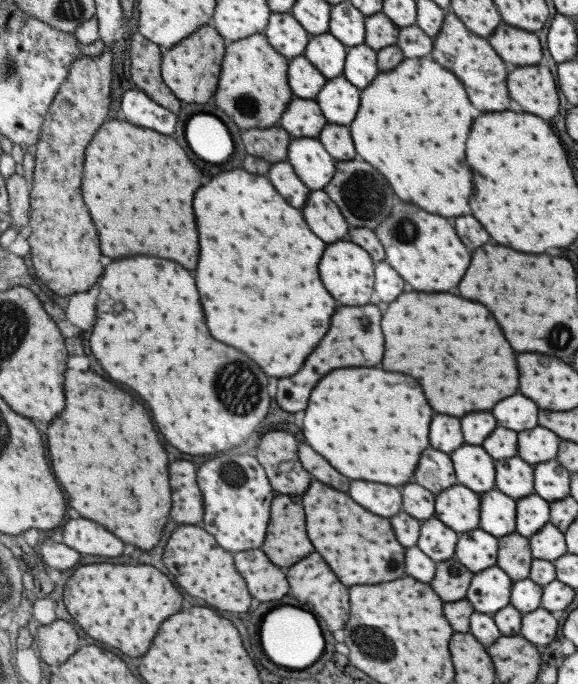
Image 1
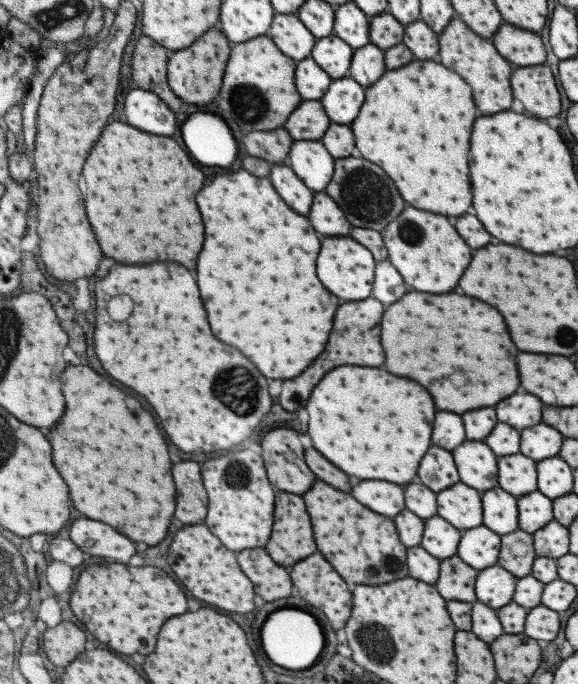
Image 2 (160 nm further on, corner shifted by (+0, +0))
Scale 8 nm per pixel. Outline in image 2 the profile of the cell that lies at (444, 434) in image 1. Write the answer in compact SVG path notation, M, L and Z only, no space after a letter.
M435 412L433 420L433 434L431 434L431 444L453 450L463 442L463 424L461 418L453 412Z

